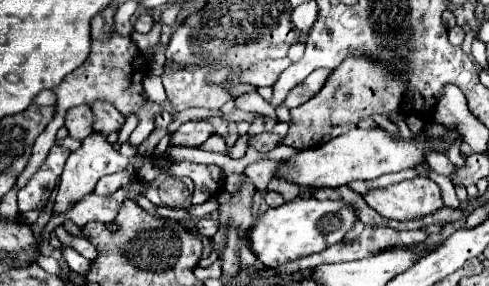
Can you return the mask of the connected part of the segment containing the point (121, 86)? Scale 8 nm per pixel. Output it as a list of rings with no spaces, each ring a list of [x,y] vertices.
[[[112,32],[108,40],[92,40],[92,52],[88,56],[88,60],[74,72],[70,72],[60,86],[56,86],[52,92],[56,94],[56,114],[54,120],[46,126],[46,130],[36,138],[34,146],[32,146],[32,154],[28,160],[28,166],[24,168],[24,172],[18,178],[18,188],[22,188],[26,184],[26,178],[30,178],[30,174],[34,174],[34,170],[38,170],[38,166],[42,164],[42,158],[46,158],[48,150],[56,144],[56,132],[60,126],[64,126],[64,116],[70,108],[78,106],[78,104],[90,104],[96,98],[104,98],[108,102],[112,102],[116,106],[116,110],[128,118],[128,116],[136,116],[138,118],[138,126],[134,128],[130,142],[140,146],[144,138],[148,138],[148,134],[154,130],[154,114],[161,110],[161,105],[148,100],[148,96],[144,96],[144,88],[142,88],[142,80],[148,74],[148,64],[144,64],[144,56],[140,54],[140,50],[132,44],[130,34],[118,34]]]

